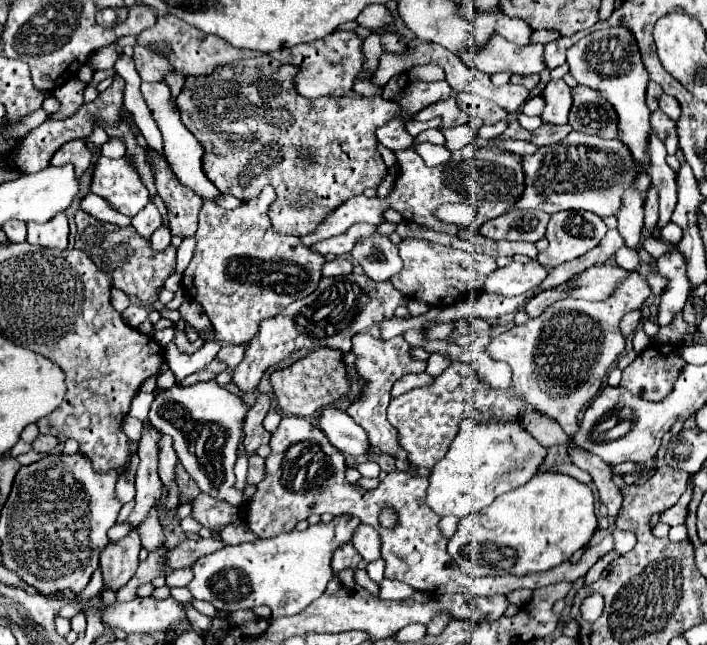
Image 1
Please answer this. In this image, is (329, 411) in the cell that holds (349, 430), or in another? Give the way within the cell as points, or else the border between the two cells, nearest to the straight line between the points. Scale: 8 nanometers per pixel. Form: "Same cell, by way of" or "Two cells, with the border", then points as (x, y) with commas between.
Same cell, by way of (336, 423)

